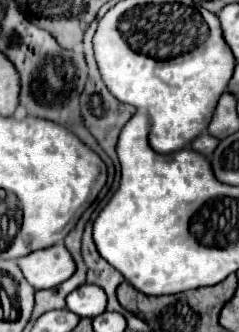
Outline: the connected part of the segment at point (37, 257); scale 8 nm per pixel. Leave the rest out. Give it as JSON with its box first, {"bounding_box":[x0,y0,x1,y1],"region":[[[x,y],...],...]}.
{"bounding_box":[16,244,76,288],"region":[[[54,244],[46,250],[36,250],[16,260],[26,280],[36,288],[54,288],[66,282],[76,272],[76,262],[64,244]]]}

